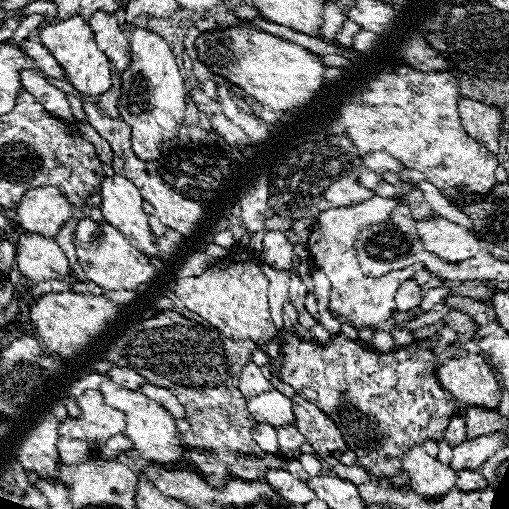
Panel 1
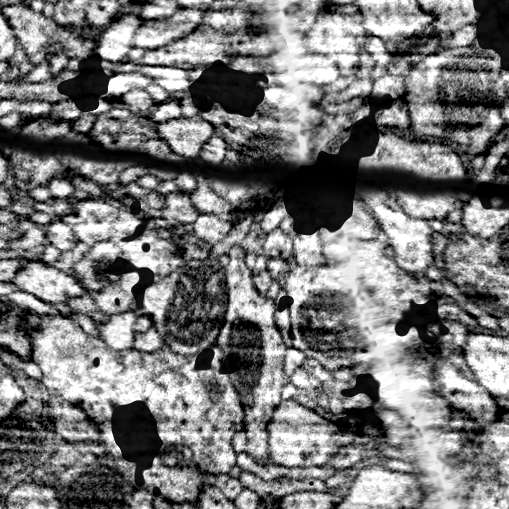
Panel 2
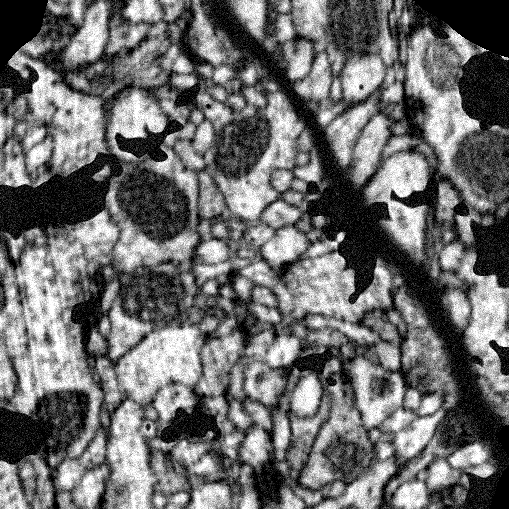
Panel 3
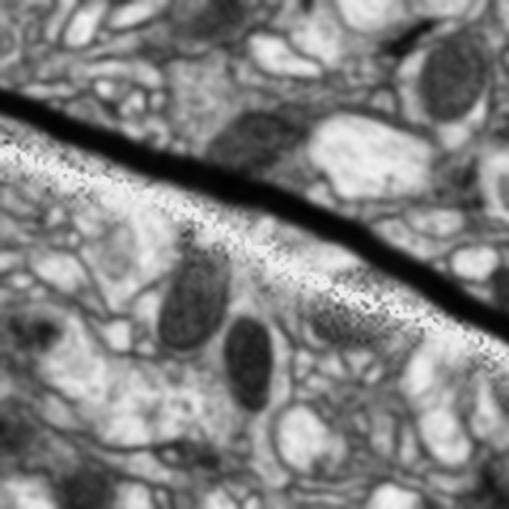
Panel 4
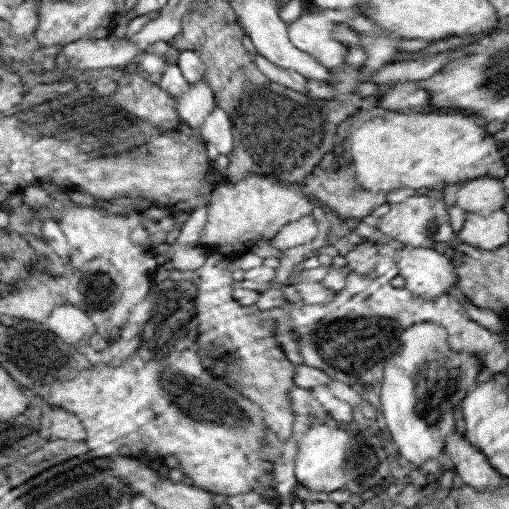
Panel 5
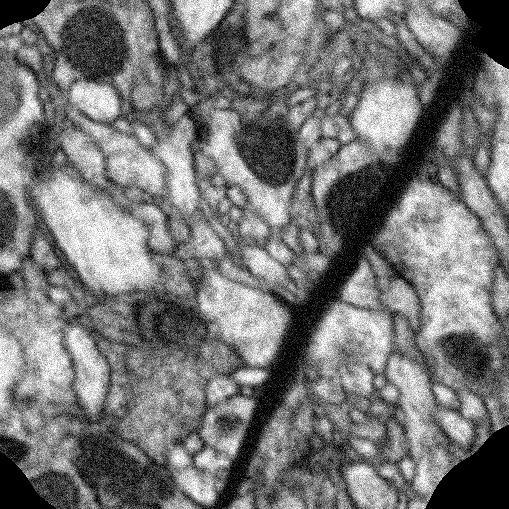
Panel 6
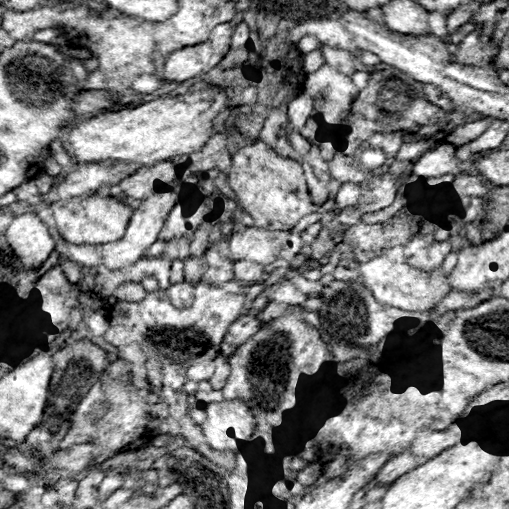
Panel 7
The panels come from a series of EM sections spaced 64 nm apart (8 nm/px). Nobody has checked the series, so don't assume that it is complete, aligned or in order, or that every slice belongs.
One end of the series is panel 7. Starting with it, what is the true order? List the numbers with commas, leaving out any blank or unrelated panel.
7, 3, 6, 4, 2, 1, 5

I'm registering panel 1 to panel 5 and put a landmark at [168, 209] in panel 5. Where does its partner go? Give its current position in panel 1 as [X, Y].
[301, 322]

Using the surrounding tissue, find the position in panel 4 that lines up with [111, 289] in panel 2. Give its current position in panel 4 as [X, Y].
[120, 288]

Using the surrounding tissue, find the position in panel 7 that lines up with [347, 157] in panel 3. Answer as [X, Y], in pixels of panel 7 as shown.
[90, 201]

